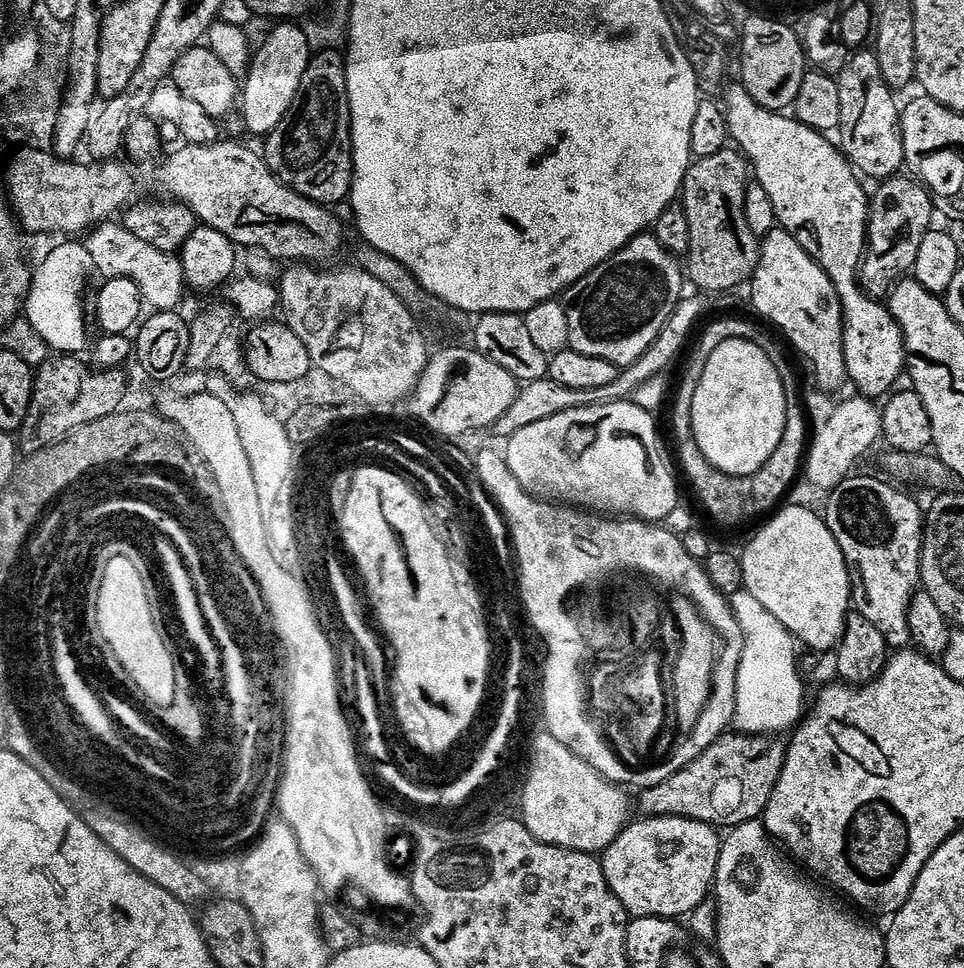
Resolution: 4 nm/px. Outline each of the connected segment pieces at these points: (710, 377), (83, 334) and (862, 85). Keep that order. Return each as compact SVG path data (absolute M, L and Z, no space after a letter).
M733 339L722 342L722 346L710 354L706 370L702 370L698 390L694 391L692 430L698 449L718 471L733 478L751 478L764 468L782 441L789 405L789 393L782 386L782 378L778 378L774 362L770 362L768 355L756 343Z
M64 242L40 265L35 265L32 288L26 301L26 315L30 326L46 338L49 349L56 354L80 354L88 344L88 324L84 321L84 287L92 268L90 250L83 244Z
M857 51L838 77L838 95L842 106L838 144L853 168L875 182L883 182L901 175L906 168L900 125L902 108L899 103L896 105L893 90L883 80L875 51L866 51Z

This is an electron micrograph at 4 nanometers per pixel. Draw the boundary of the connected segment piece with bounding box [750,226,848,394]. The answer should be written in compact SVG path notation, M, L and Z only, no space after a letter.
M777 226L760 240L760 261L750 281L751 288L757 314L777 324L784 331L783 339L788 339L812 363L815 387L821 392L835 394L848 380L844 311L838 290L834 290L834 282L830 282L826 270L798 246L798 238Z

